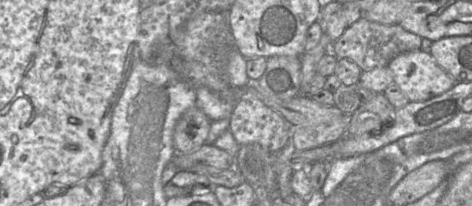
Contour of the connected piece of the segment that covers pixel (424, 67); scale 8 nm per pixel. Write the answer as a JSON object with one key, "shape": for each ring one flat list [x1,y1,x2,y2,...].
{"shape":[[415,50,396,56,387,67,410,102,427,101,450,90,456,83,428,51]]}

